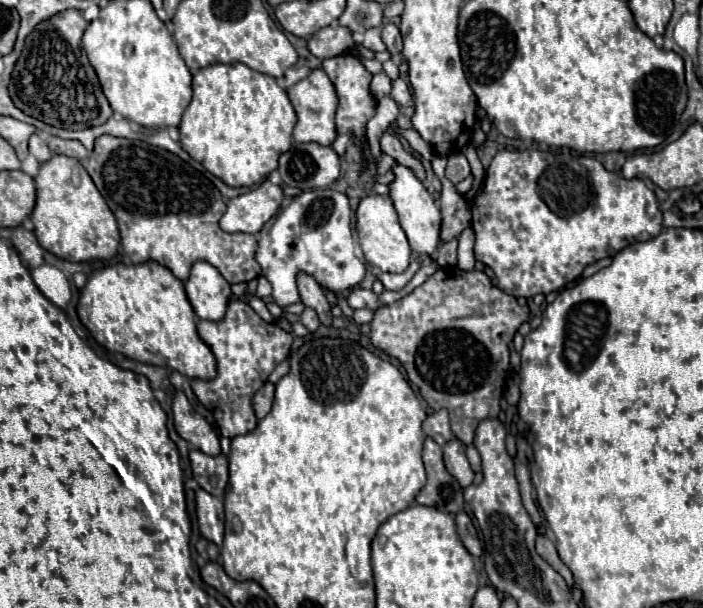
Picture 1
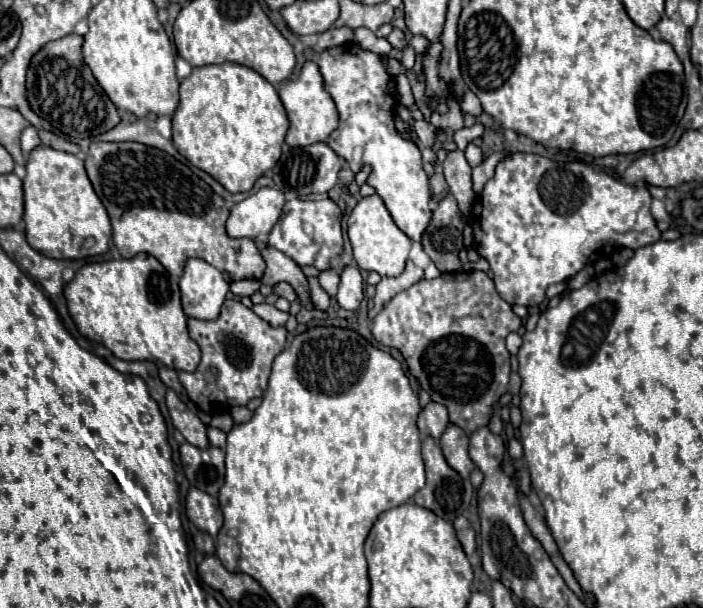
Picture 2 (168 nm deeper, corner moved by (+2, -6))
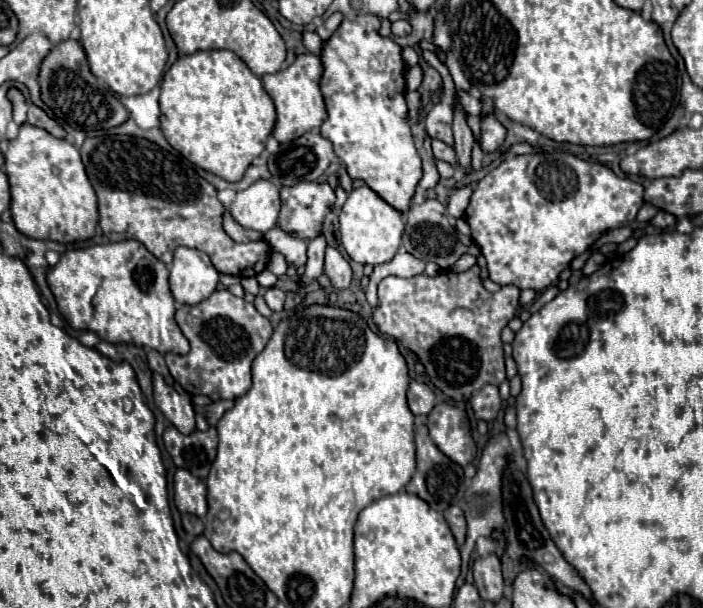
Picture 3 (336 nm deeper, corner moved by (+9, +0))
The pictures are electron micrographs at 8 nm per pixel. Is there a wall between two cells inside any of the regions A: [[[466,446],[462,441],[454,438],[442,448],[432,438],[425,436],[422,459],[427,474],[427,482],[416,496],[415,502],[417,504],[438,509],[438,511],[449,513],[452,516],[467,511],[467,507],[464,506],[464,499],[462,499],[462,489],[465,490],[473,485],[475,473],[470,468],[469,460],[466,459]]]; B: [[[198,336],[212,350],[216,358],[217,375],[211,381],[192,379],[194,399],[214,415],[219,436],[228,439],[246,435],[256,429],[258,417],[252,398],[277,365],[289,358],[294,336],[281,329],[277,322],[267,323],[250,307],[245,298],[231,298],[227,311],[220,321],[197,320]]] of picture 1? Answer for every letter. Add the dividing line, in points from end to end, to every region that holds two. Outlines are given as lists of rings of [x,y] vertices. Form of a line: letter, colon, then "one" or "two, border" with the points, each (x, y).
A: two, border (443, 448), (442, 462), (445, 470), (462, 488)
B: one

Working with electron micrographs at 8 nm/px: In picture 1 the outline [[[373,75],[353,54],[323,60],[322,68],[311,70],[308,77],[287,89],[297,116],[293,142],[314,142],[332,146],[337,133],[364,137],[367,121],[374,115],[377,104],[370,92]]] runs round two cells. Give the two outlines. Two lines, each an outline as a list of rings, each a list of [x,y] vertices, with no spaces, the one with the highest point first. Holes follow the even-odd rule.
[[[351,53],[323,60],[322,68],[324,72],[327,72],[327,77],[334,84],[338,94],[339,105],[335,114],[337,132],[364,137],[367,121],[374,115],[377,107],[376,99],[370,92],[373,75]]]
[[[323,68],[311,70],[308,77],[287,89],[287,94],[297,116],[297,123],[293,129],[293,142],[314,142],[322,146],[332,146],[338,133],[335,114],[339,101],[336,88],[327,77],[327,72],[324,72]]]

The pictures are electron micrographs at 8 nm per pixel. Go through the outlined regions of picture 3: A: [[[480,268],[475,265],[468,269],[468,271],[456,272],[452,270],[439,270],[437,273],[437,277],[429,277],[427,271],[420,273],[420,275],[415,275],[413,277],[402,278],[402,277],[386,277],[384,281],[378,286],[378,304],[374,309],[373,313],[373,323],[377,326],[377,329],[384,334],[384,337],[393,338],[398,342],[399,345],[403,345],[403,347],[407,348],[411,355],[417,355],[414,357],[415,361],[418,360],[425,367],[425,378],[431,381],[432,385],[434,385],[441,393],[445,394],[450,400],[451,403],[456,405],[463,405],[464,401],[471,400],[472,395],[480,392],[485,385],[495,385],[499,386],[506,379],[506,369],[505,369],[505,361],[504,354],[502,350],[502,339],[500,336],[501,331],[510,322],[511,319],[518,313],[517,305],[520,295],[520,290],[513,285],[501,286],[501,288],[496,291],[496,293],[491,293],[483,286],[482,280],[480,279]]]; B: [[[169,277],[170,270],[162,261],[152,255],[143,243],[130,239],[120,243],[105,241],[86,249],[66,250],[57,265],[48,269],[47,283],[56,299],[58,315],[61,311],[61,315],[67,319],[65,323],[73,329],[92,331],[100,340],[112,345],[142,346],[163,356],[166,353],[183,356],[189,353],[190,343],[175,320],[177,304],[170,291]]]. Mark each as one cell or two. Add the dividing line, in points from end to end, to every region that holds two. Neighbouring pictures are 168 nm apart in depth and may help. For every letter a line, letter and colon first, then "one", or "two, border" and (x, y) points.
A: one
B: one

